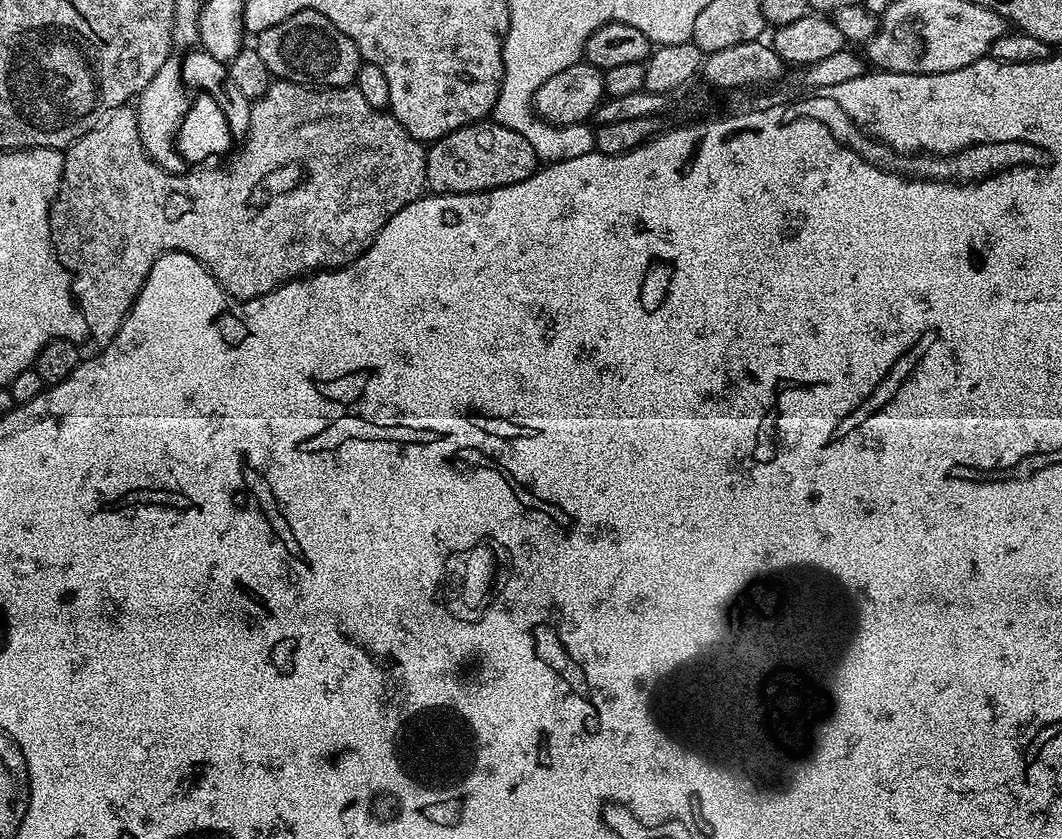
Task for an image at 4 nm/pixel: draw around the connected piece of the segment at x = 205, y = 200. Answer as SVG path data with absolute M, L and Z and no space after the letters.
M273 79L271 86L262 94L262 98L255 100L250 114L250 130L246 139L237 147L217 168L204 166L201 172L185 170L181 173L168 172L159 168L148 156L147 150L140 141L140 131L136 125L136 113L131 107L125 106L110 110L100 123L95 124L86 134L82 134L64 152L64 173L60 179L60 189L48 212L48 225L52 231L52 251L56 253L60 265L72 277L72 295L76 297L76 304L80 307L82 318L86 318L88 335L100 346L109 344L118 334L122 322L132 309L132 303L142 290L150 270L156 259L163 252L185 252L194 257L197 262L208 269L208 273L215 278L217 284L228 293L233 301L243 302L265 296L275 288L281 288L290 280L303 278L317 270L331 270L343 268L351 264L356 257L361 256L370 245L372 239L380 233L381 228L398 210L402 210L410 202L419 200L426 192L426 148L421 141L405 130L395 120L391 111L377 110L362 98L360 91L354 87L325 88L323 86L309 86L304 82L294 80Z

